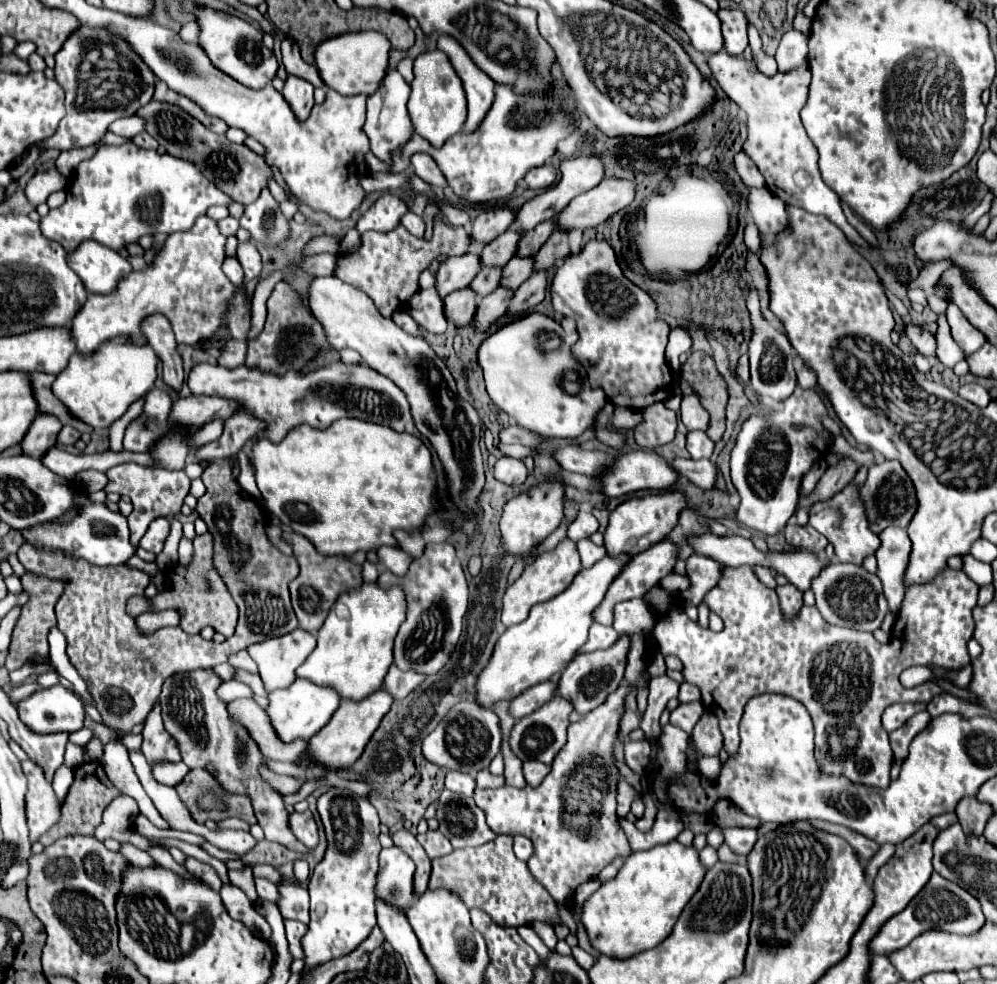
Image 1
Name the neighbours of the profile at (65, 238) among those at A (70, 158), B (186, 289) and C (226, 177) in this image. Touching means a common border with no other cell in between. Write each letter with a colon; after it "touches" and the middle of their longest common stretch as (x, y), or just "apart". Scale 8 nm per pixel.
A: touches (85, 159)
B: touches (189, 227)
C: touches (201, 172)

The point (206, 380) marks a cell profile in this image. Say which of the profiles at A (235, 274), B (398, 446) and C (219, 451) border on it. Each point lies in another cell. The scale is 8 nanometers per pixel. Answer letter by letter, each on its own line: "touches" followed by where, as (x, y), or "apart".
A: apart
B: touches (333, 423)
C: touches (255, 415)

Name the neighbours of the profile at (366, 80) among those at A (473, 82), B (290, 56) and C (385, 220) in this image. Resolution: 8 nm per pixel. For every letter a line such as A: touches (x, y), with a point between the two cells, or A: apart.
A: apart
B: touches (319, 75)
C: apart

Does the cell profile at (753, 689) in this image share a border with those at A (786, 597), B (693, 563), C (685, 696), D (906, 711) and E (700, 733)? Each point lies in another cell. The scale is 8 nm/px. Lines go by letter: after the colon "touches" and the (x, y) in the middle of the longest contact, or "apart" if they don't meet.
A: touches (782, 610)
B: touches (716, 584)
C: touches (695, 686)
D: touches (886, 708)
E: touches (719, 725)

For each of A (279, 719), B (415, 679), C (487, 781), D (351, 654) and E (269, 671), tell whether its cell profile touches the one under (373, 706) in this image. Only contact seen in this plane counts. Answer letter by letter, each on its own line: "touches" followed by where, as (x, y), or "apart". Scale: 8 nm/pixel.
A: touches (328, 720)
B: touches (388, 692)
C: apart
D: touches (362, 699)
E: apart

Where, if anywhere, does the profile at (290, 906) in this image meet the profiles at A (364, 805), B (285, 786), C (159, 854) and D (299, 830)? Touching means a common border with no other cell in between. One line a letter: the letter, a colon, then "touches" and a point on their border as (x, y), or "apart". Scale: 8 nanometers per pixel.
A: touches (309, 903)
B: apart
C: apart
D: apart

